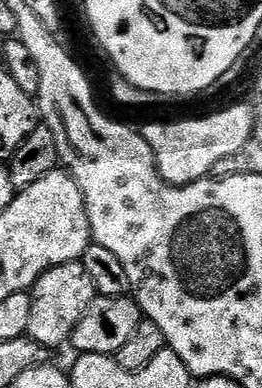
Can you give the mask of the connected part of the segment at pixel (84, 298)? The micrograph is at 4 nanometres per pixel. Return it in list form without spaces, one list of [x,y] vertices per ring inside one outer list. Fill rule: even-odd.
[[[83,261],[67,262],[61,266],[50,268],[32,285],[30,291],[30,328],[27,337],[45,348],[60,346],[71,339],[74,328],[78,328],[78,320],[86,316],[86,308],[97,298],[94,280],[90,280],[90,272],[86,272]]]

